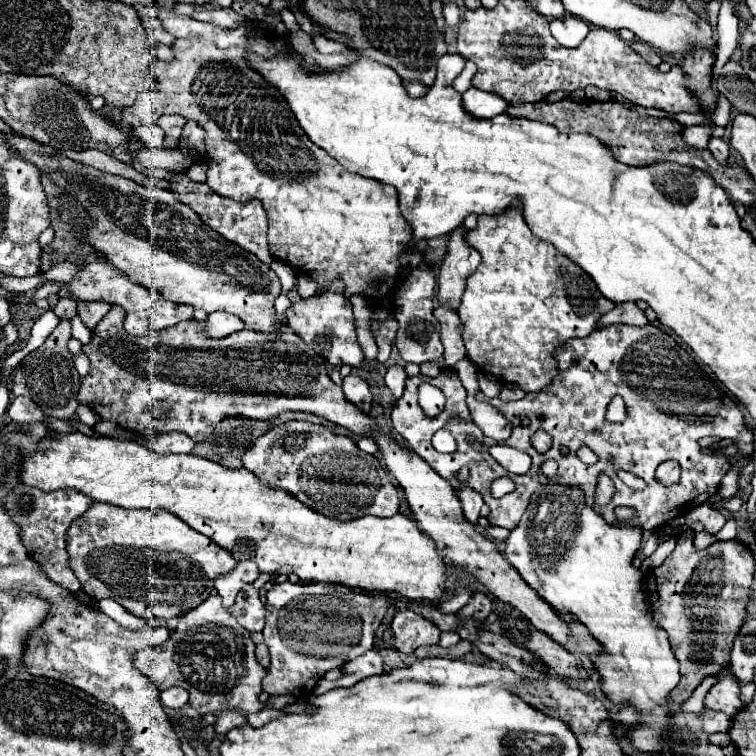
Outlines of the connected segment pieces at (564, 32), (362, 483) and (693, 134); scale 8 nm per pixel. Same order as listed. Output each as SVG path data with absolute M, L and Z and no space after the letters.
M566 14L558 20L552 20L550 22L550 30L552 30L552 36L562 44L562 46L568 46L568 48L576 48L588 34L588 24L572 14Z
M292 420L286 424L278 424L266 434L262 434L242 456L244 468L254 472L262 482L266 482L272 488L282 488L290 494L294 494L298 500L302 500L312 510L338 518L338 520L352 520L366 514L374 516L394 516L400 508L398 488L390 480L390 476L384 470L384 464L372 456L364 454L356 442L350 436L338 436L332 430L328 430L322 424L304 422L304 420Z
M688 126L682 133L686 145L697 149L706 149L710 136L712 136L712 132L708 126Z

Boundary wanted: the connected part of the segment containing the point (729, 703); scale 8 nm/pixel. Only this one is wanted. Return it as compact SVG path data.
M724 666L724 670L720 670L720 674L716 674L716 680L718 682L706 694L704 706L712 708L712 710L720 710L732 718L744 706L740 700L740 682L736 682L736 678L734 678L734 674L730 674L728 666Z

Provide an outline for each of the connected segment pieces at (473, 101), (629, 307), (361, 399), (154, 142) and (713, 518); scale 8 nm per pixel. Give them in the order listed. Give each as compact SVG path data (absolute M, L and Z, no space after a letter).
M470 86L462 94L462 100L464 100L466 112L470 112L472 116L478 116L478 118L494 118L496 114L502 114L508 108L508 102L504 102L504 98L482 92L474 86Z
M624 302L624 304L616 304L600 322L598 328L602 326L610 326L610 324L632 324L632 326L646 326L648 318L644 316L644 312L634 304L634 302Z
M350 374L344 378L344 384L342 384L342 390L344 390L344 396L358 404L364 412L370 410L370 404L372 404L372 394L370 394L370 386L366 384L366 380L362 380L360 376L356 374Z
M138 126L138 128L132 128L132 134L136 134L150 148L164 146L164 132L160 130L160 126Z
M704 502L704 504L688 510L688 514L684 514L684 518L688 522L702 522L704 530L710 532L710 534L716 534L724 526L724 522L726 522L726 518L722 516L722 512L716 510L716 508L712 508L710 502Z

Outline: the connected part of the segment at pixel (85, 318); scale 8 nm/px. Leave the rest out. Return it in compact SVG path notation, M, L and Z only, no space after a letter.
M80 302L78 304L78 316L82 318L82 322L88 330L94 330L96 324L104 318L104 314L108 310L110 310L110 304L106 304L106 302Z

